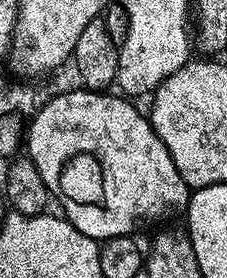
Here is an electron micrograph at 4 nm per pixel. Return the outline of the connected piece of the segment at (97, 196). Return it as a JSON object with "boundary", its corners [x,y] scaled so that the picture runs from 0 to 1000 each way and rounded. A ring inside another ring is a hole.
{"boundary":[[[379,317],[317,324],[203,363],[220,388],[176,410],[194,453],[150,453],[167,478],[167,612],[185,612],[198,658],[216,662],[233,709],[260,719],[286,784],[361,842],[449,871],[515,842],[577,845],[604,831],[612,791],[643,777],[705,791],[749,766],[797,759],[841,723],[833,658],[758,558],[736,507],[639,417],[533,342],[432,342]]]}

